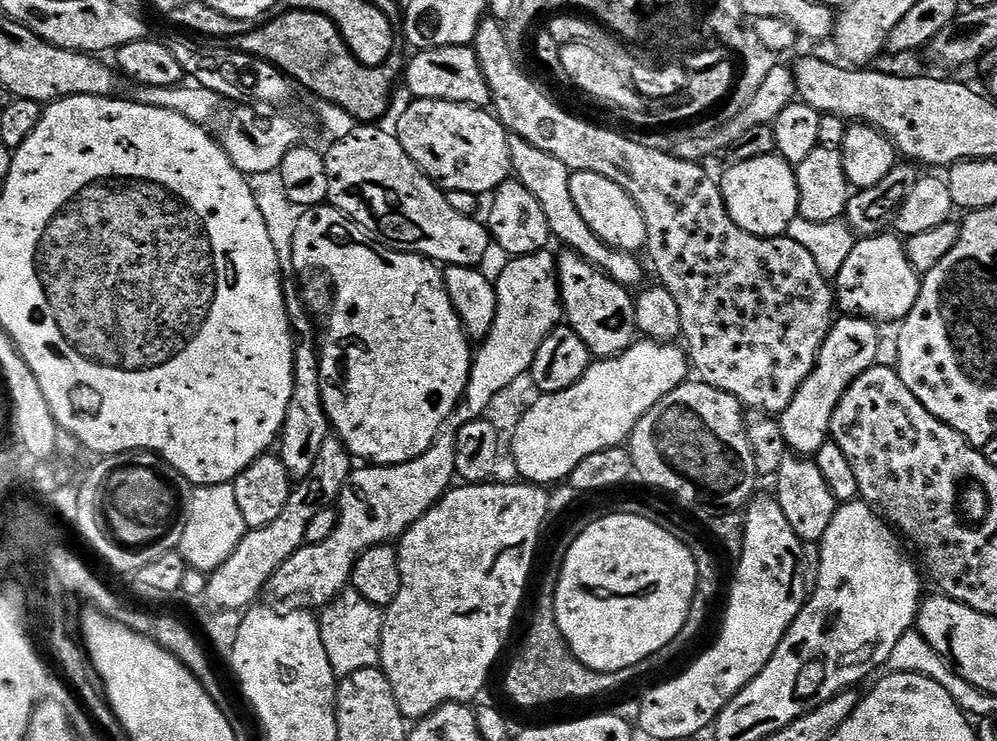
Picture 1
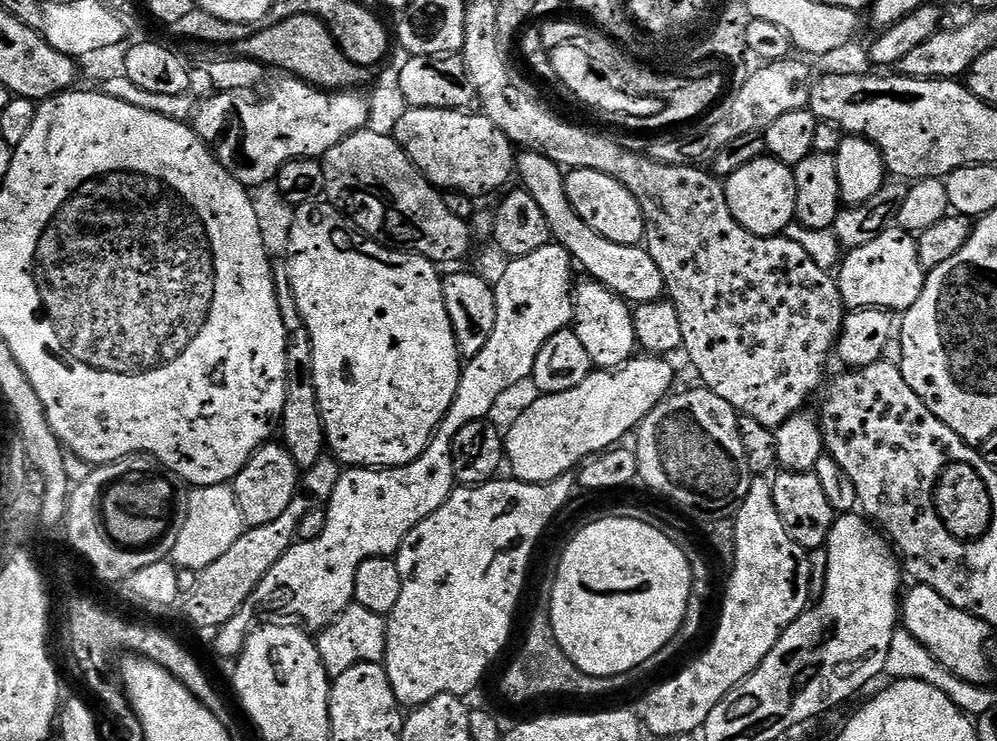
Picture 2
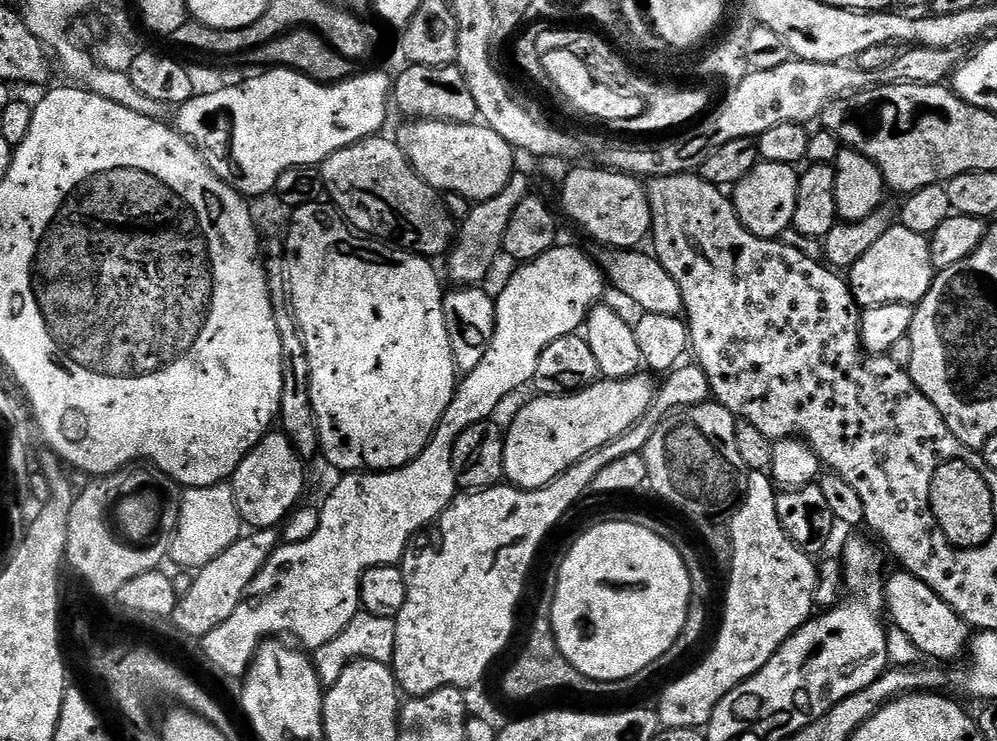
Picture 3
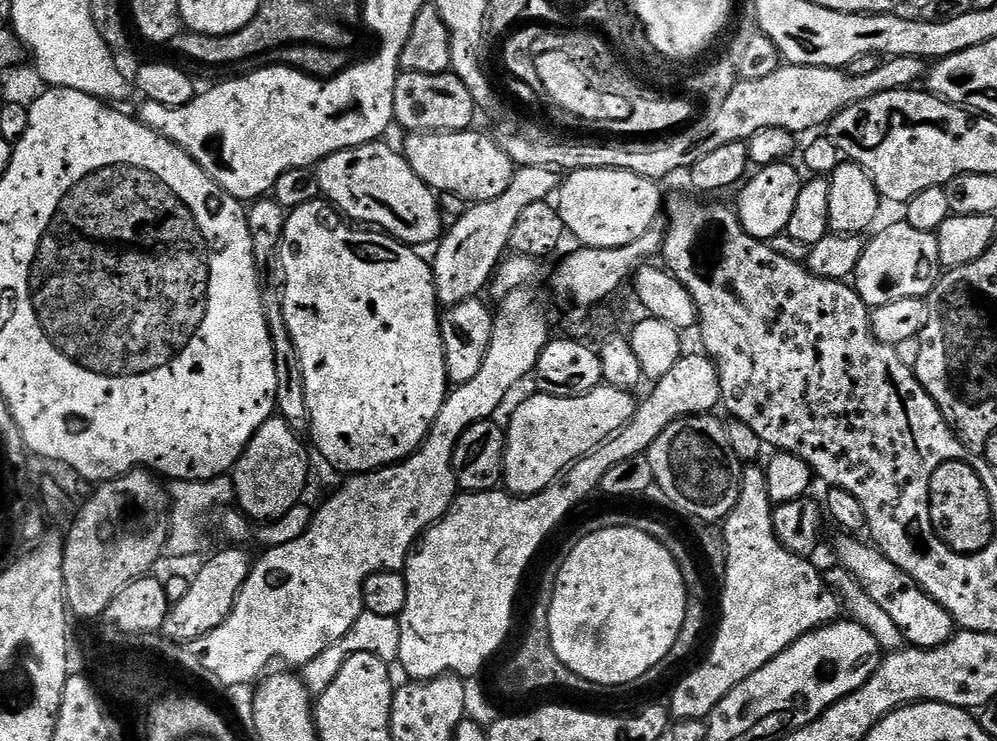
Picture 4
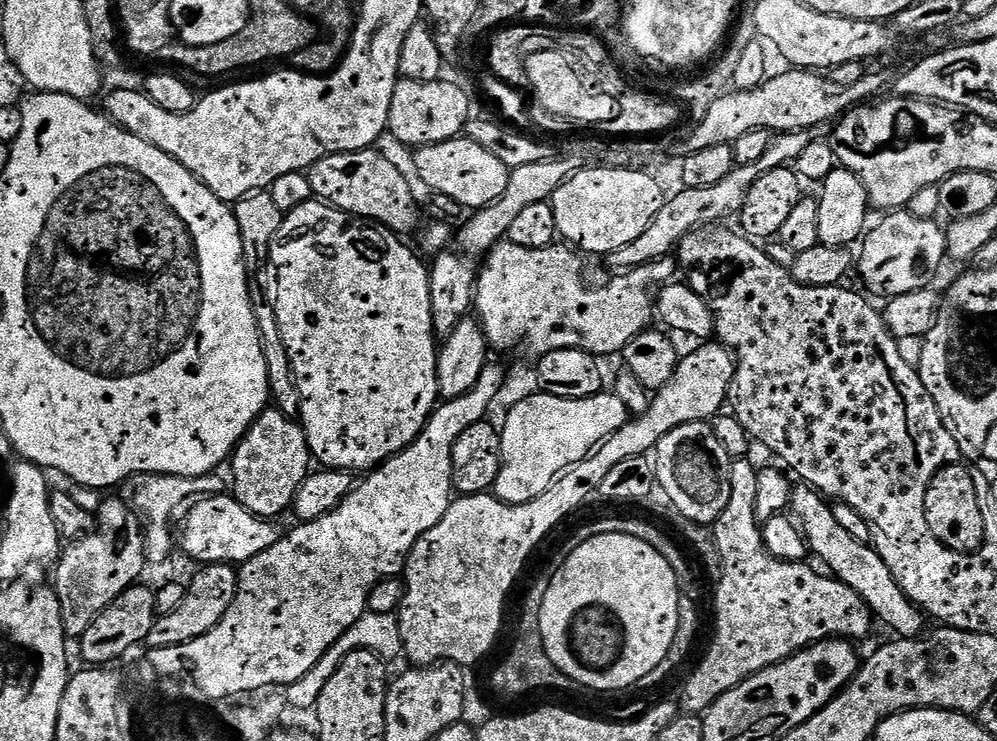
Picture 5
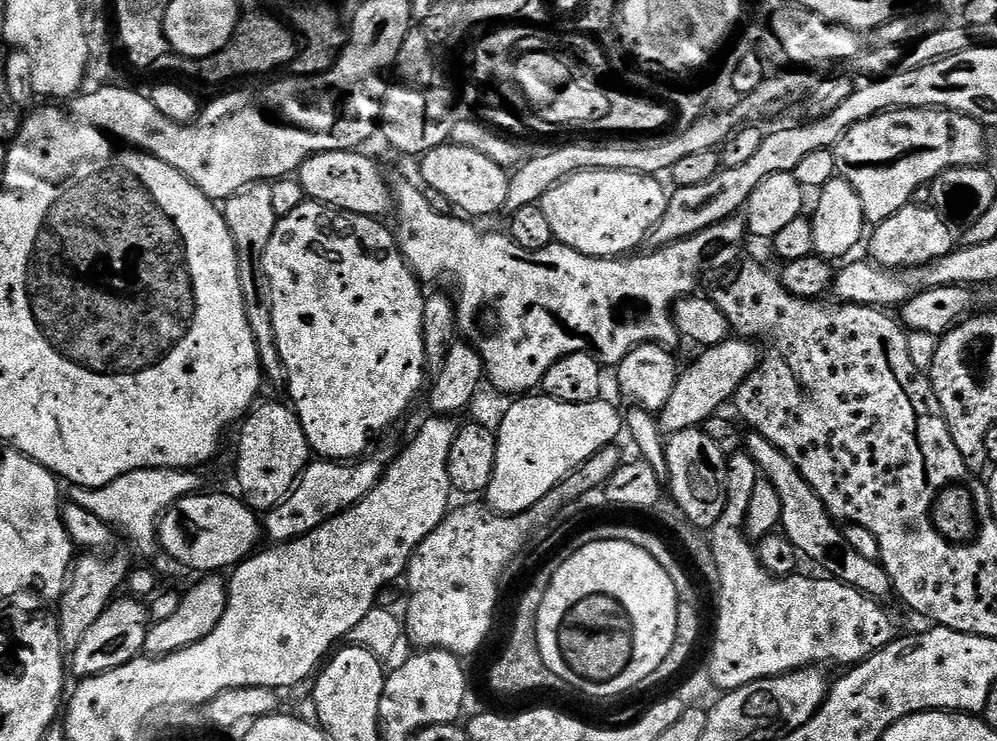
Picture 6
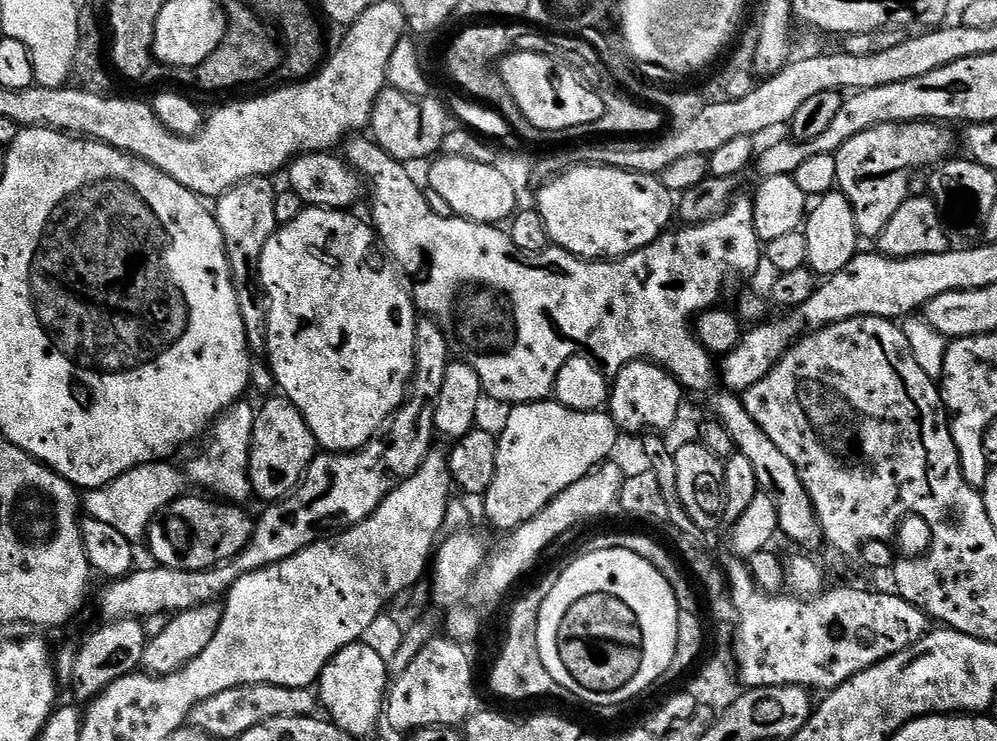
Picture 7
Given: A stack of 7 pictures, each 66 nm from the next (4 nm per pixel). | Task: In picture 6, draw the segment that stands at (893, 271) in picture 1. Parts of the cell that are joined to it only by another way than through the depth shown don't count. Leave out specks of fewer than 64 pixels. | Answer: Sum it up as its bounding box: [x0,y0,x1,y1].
[867,204,953,270]

